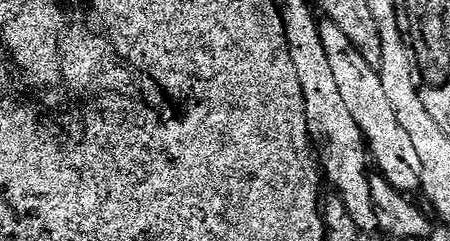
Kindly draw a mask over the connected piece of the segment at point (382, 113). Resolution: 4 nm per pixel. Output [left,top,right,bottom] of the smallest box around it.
[319,20,423,194]

